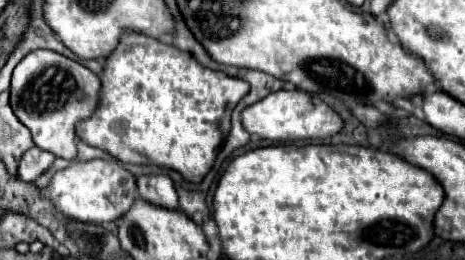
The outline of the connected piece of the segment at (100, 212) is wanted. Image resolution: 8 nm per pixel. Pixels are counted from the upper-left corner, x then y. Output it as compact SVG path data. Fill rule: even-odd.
M87 160L71 162L71 166L57 170L45 188L45 198L65 218L73 222L103 224L117 220L135 200L135 178L115 160Z

